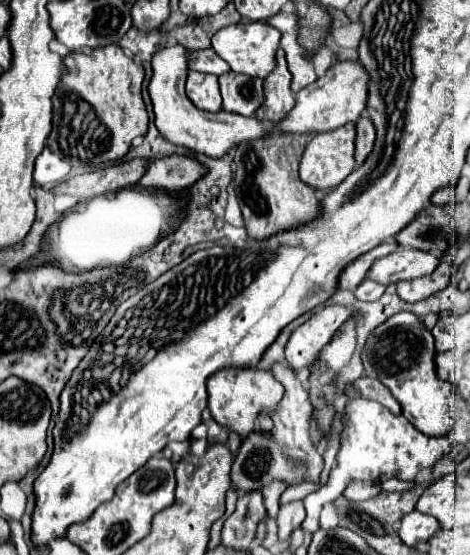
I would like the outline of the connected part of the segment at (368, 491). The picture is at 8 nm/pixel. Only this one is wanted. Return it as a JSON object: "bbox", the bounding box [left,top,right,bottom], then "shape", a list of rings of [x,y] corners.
{"bbox":[343,482,381,502],"shape":[[[351,482],[347,486],[347,490],[343,492],[345,498],[349,498],[351,502],[363,502],[363,500],[369,500],[373,496],[377,496],[381,492],[381,486],[379,484],[373,484],[373,482]]]}

